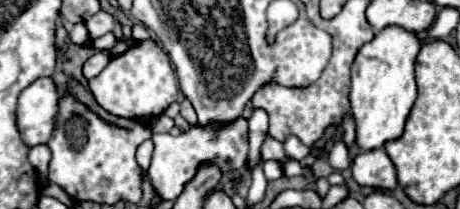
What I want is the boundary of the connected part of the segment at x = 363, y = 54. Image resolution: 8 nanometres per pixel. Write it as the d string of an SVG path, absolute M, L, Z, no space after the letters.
M389 26L359 50L351 66L349 100L357 124L355 144L361 150L383 148L385 142L393 142L403 134L407 116L417 98L413 66L419 48L421 42L413 32L407 32L399 26Z

